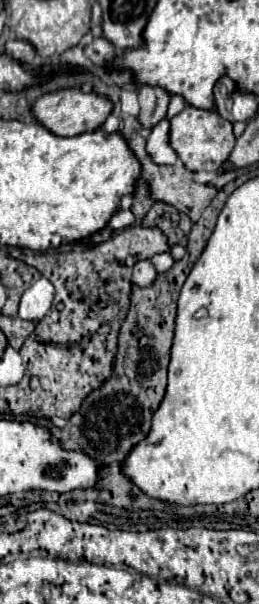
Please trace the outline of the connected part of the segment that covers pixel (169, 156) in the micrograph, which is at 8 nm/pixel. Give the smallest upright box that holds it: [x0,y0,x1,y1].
[146,119,178,165]

